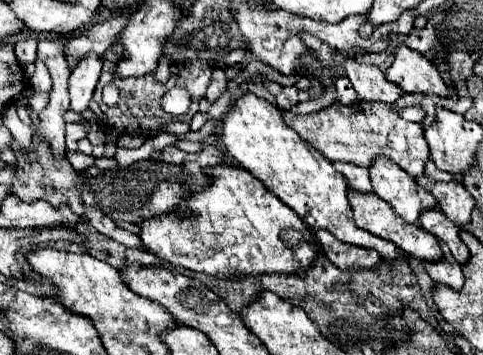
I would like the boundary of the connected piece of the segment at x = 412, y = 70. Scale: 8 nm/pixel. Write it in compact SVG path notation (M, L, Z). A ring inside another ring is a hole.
M400 45L394 53L394 63L386 71L386 77L402 85L408 93L434 93L448 97L448 87L440 77L436 63L406 45Z

